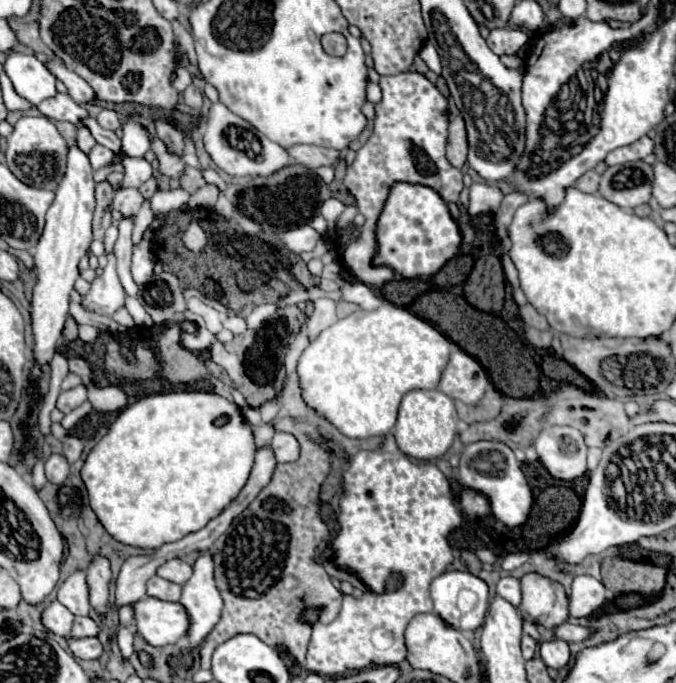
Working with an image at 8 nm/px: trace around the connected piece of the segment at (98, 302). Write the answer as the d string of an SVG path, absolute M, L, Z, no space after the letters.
M115 267L95 277L87 295L81 297L81 305L87 311L99 315L113 315L121 305L125 305L125 291L119 283Z

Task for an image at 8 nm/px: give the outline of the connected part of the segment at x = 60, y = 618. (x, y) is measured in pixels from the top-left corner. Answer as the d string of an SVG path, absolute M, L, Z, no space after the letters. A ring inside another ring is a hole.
M53 601L43 611L43 625L55 635L69 635L69 629L73 627L73 613L69 613L69 609L59 601Z

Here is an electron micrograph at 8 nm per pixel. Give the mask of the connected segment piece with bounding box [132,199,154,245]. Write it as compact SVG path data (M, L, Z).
M145 199L141 211L135 217L134 232L132 233L133 244L136 245L142 240L143 233L154 220L149 199Z

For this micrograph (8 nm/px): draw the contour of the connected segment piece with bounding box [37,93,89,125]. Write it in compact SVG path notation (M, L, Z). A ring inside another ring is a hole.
M57 93L57 97L45 99L37 105L37 111L43 113L49 119L57 119L57 121L71 121L73 125L79 125L81 119L87 119L89 113L85 107L77 105L69 95Z

